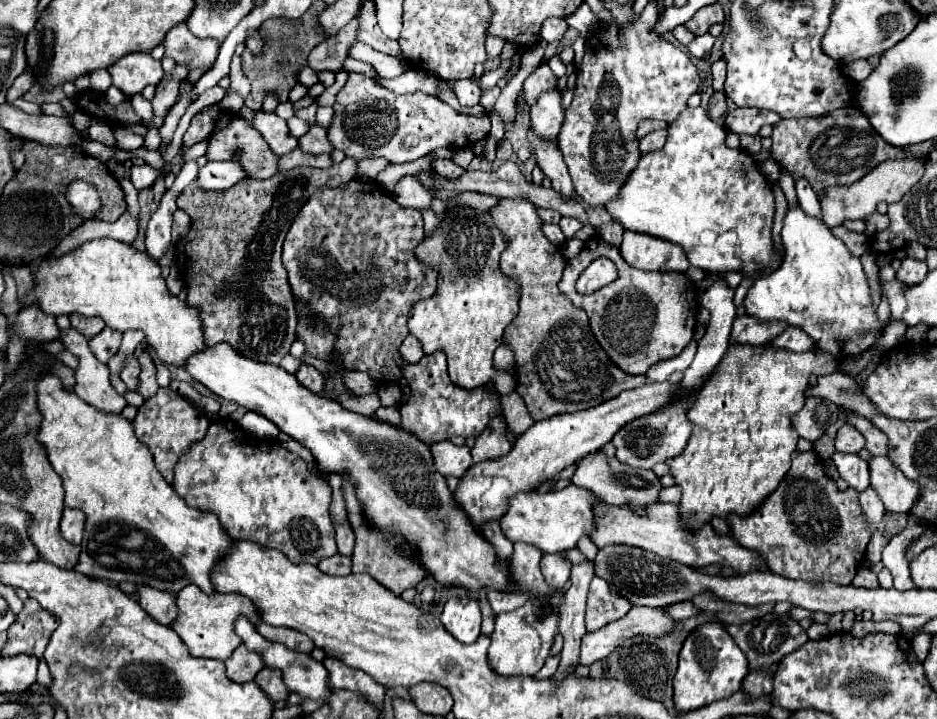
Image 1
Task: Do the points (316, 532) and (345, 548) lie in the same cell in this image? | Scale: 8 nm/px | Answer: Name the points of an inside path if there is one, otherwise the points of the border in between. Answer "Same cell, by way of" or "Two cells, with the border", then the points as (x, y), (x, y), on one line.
Two cells, with the border (327, 480), (329, 482), (329, 485), (332, 487), (332, 503), (330, 512), (333, 527), (335, 528), (335, 539), (338, 547), (338, 552)

